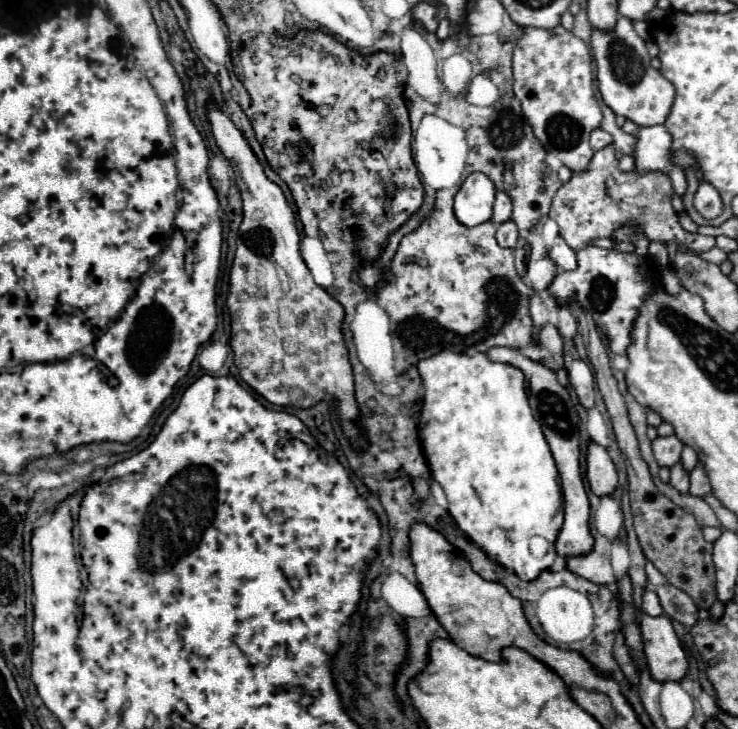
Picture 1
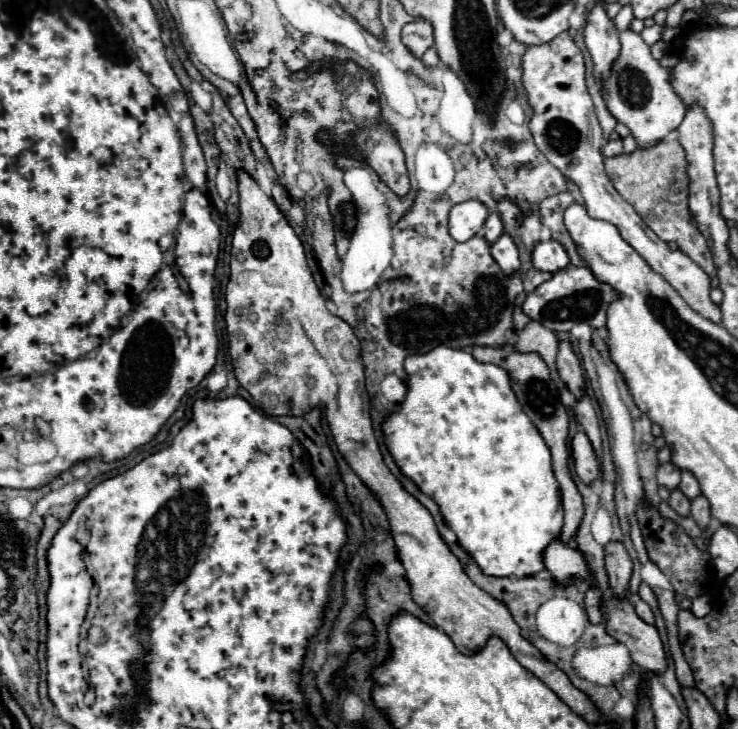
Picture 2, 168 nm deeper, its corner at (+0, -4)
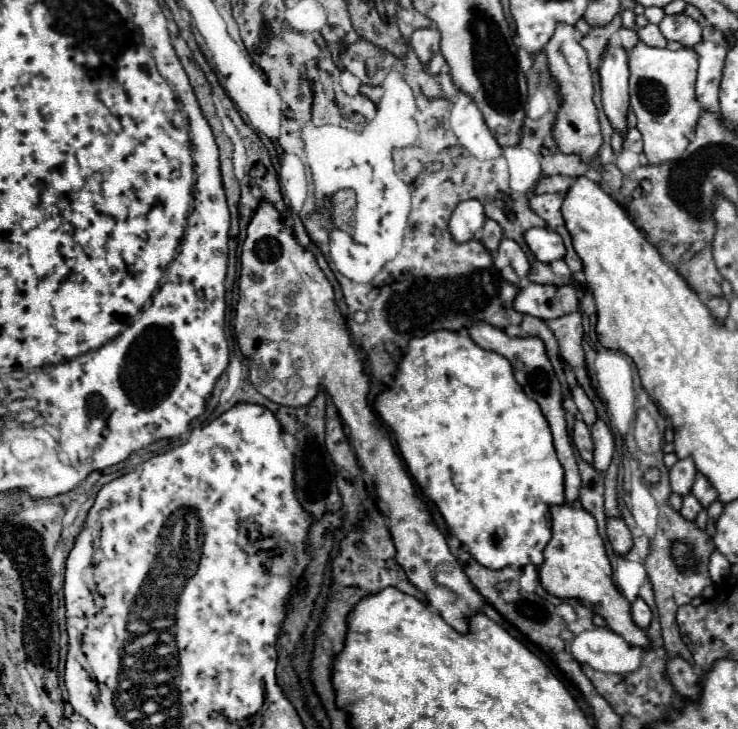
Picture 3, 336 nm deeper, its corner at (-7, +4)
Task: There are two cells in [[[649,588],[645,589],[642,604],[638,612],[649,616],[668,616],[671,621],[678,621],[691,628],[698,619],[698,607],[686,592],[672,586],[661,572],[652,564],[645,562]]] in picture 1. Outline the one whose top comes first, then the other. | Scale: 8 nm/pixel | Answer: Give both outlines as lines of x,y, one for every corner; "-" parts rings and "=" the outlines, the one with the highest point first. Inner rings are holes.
645,562
646,577
648,577
648,586
653,589
663,608
663,615
668,616
671,621
678,621
691,628
698,619
698,607
686,592
672,586
661,572
652,564
=
650,587
645,589
641,602
642,604
638,612
644,612
652,617
663,616
663,608
660,604
660,599
656,592

